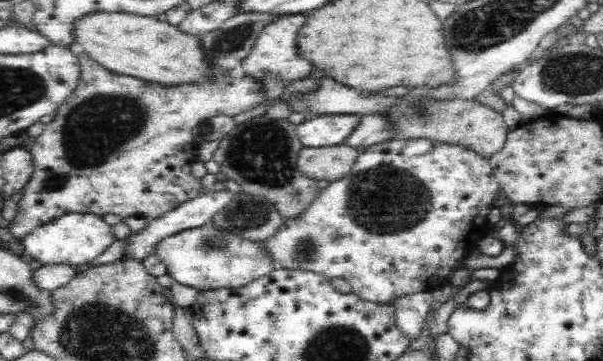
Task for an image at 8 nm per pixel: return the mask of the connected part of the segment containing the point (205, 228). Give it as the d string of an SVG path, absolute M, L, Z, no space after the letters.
M210 222L162 238L154 246L153 254L166 265L167 274L174 281L198 291L239 288L275 270L273 261L260 243L236 237Z

